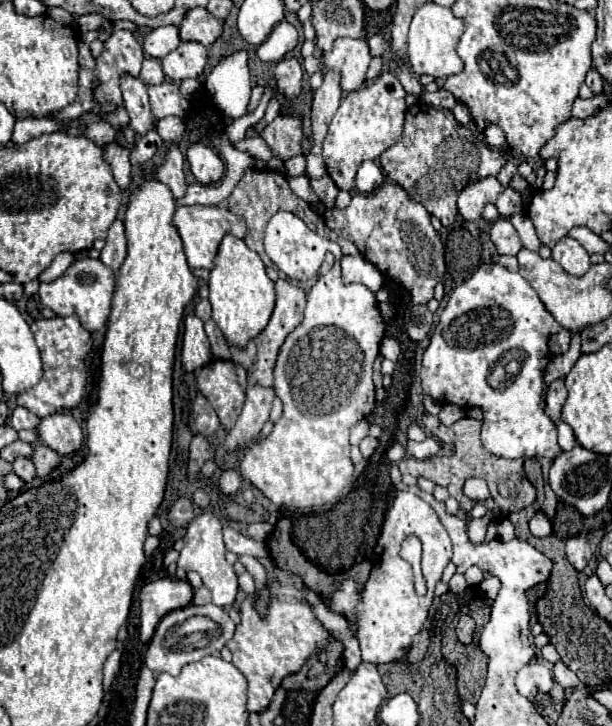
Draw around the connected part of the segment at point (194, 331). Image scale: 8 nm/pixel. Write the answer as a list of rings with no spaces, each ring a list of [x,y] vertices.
[[[187,315],[183,321],[183,345],[181,345],[181,365],[187,373],[205,367],[211,361],[211,347],[203,321],[197,315]]]

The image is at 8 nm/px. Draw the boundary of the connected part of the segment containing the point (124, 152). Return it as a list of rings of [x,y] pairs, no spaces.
[[[109,143],[103,149],[105,161],[111,165],[113,177],[121,189],[129,187],[129,175],[131,175],[131,163],[129,163],[129,149],[117,143]]]

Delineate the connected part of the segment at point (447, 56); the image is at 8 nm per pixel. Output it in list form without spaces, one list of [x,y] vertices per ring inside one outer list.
[[[425,3],[411,21],[409,27],[409,41],[407,41],[407,57],[411,71],[415,75],[433,75],[435,79],[443,81],[455,73],[461,73],[463,61],[459,59],[455,47],[459,43],[459,37],[463,35],[463,21],[451,13],[449,7],[441,7],[435,3]]]

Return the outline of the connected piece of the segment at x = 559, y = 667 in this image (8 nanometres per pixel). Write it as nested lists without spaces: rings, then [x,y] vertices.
[[[557,661],[555,667],[553,667],[553,675],[555,675],[555,681],[565,687],[565,689],[573,689],[579,685],[579,679],[577,675],[563,663],[563,661]]]

